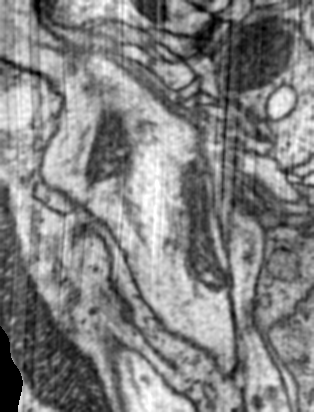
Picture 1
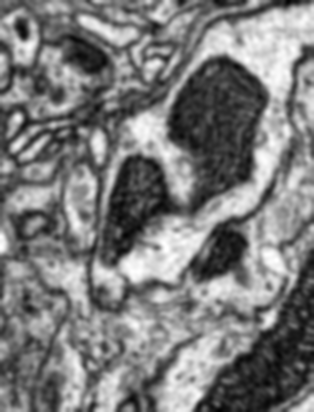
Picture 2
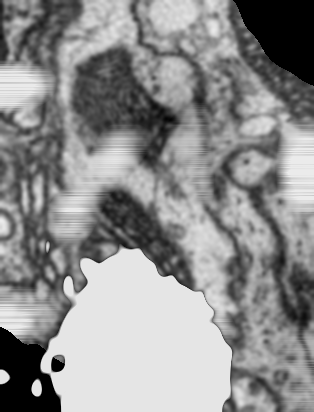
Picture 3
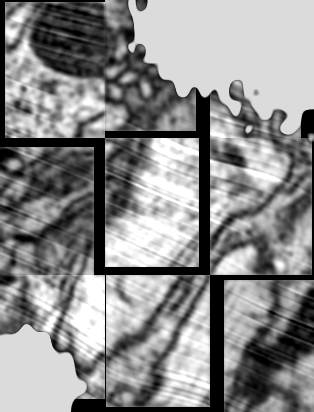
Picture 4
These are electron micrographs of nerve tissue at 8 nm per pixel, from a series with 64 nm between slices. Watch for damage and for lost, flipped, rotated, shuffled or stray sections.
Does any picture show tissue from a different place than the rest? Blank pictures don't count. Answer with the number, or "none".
none

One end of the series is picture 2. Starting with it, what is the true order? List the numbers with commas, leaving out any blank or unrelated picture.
2, 3, 1, 4

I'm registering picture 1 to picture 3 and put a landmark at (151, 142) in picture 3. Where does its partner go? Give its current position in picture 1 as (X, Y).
(121, 164)

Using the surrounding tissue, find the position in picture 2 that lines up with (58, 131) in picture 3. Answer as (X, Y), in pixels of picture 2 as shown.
(166, 100)

